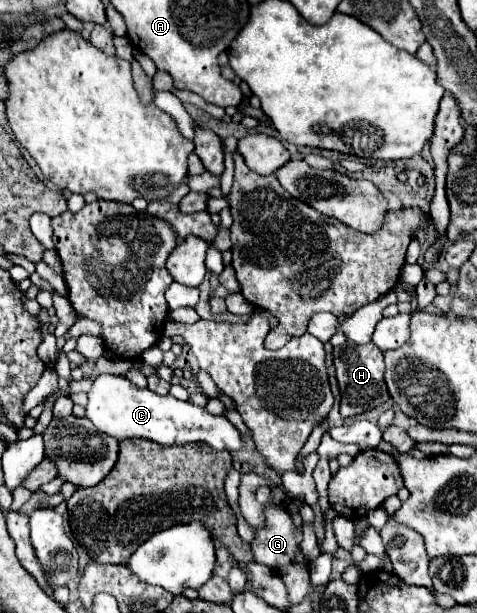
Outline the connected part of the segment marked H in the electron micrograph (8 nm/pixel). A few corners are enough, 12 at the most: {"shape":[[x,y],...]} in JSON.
{"shape":[[342,346],[334,358],[344,418],[390,398],[382,350]]}

